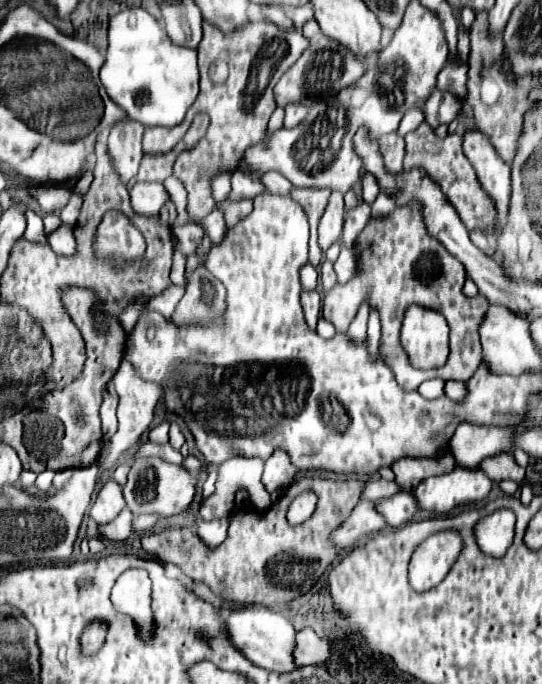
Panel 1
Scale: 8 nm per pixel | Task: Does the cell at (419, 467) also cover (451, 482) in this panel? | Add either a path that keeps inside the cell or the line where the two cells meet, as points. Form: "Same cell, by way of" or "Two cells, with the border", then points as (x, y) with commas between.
Two cells, with the border (412, 492), (425, 478), (444, 474), (446, 471), (450, 471), (456, 463)

